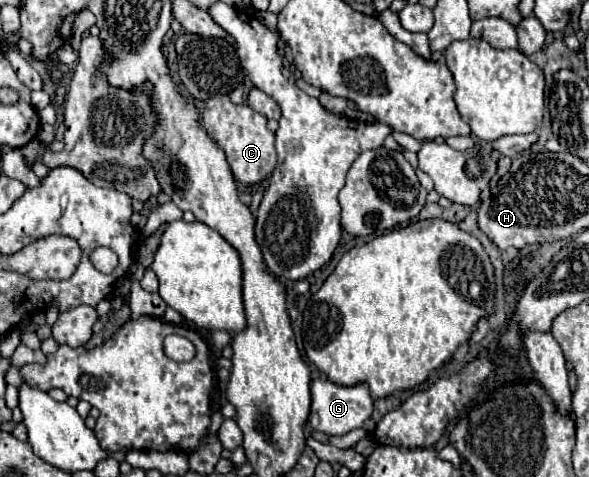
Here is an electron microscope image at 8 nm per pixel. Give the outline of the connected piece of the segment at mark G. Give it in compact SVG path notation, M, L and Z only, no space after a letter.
M317 378L311 382L309 428L325 432L327 436L343 436L355 428L361 428L365 420L371 418L371 414L373 414L373 398L365 382L359 382L355 386L339 386L323 378Z

